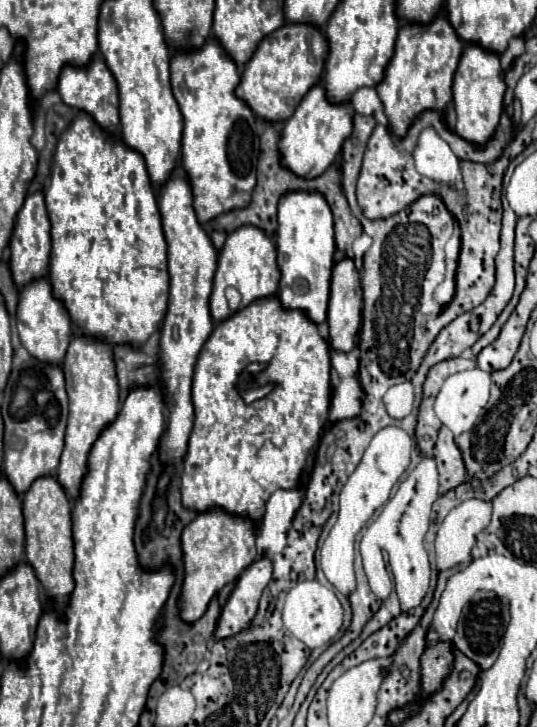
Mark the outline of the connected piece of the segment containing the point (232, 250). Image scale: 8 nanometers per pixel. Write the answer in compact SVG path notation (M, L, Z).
M242 226L238 230L234 230L226 238L226 244L220 250L220 256L218 256L218 270L216 270L216 276L214 276L214 290L212 290L212 296L210 296L210 314L212 314L212 318L216 322L224 322L232 316L232 314L228 314L228 302L224 298L224 290L228 286L234 286L240 292L240 296L242 296L240 308L246 308L254 300L274 296L278 292L278 280L280 280L280 270L276 266L274 240L270 236L266 236L260 228L254 228L254 226Z

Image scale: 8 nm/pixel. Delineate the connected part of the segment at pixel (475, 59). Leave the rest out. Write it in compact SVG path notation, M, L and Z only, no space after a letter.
M468 44L460 58L452 86L454 110L456 110L454 132L460 138L466 138L466 142L478 142L478 146L482 146L482 142L486 142L486 138L494 134L500 122L504 90L506 84L504 84L504 70L500 66L500 58L476 44Z

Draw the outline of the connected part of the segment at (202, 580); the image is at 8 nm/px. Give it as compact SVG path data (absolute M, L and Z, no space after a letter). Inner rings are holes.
M208 510L198 514L182 532L182 562L184 582L178 598L178 618L186 624L196 622L206 614L206 606L214 594L226 584L232 584L256 558L256 534L258 530L246 518L230 516L222 510Z

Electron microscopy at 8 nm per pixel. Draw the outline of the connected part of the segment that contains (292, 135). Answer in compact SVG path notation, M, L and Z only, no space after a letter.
M318 84L314 86L300 102L296 112L290 120L284 122L282 130L282 166L290 166L294 174L300 178L316 178L326 170L326 166L332 166L334 160L340 154L342 142L352 132L352 104L330 104L326 100L324 88Z

